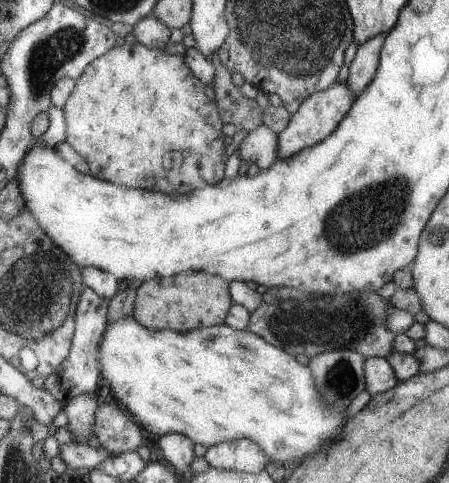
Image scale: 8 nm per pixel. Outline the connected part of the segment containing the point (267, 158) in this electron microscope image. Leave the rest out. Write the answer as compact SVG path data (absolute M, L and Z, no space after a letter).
M261 124L240 141L238 156L249 165L256 164L259 169L266 169L275 160L275 148L276 135Z

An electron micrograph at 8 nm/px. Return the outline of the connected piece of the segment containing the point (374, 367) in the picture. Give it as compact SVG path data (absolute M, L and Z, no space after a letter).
M385 357L366 358L363 370L364 390L371 397L390 389L397 382L396 375Z

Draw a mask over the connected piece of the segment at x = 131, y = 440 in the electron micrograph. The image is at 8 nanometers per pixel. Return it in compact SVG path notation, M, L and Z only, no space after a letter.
M108 400L98 406L95 435L112 455L135 451L142 444L139 428L119 406L113 405Z

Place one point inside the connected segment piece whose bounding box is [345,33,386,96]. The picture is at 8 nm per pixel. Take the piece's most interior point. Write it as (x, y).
(361, 69)

